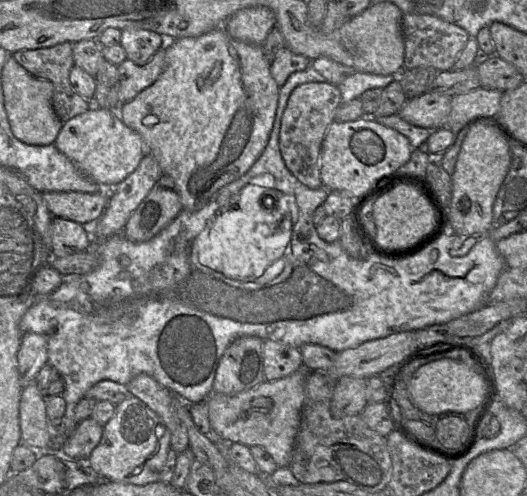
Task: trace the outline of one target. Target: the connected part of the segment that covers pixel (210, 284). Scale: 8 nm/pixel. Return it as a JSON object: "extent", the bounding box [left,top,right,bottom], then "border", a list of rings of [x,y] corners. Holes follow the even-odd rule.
{"extent":[19,57,504,452],"border":[[[319,57],[313,60],[311,65],[306,70],[291,74],[280,87],[276,114],[267,145],[260,157],[243,176],[221,187],[203,208],[197,211],[181,210],[173,221],[148,241],[132,242],[125,238],[123,233],[118,233],[103,241],[94,242],[94,249],[99,257],[98,266],[86,274],[64,277],[63,282],[55,291],[47,295],[38,295],[22,316],[19,322],[22,334],[33,332],[44,336],[47,341],[47,364],[50,364],[58,371],[65,384],[61,394],[66,402],[65,414],[59,426],[53,429],[52,446],[47,451],[60,452],[61,445],[76,428],[74,421],[76,405],[93,385],[102,380],[111,380],[126,385],[136,375],[144,373],[157,380],[172,391],[175,396],[181,397],[188,404],[205,402],[213,392],[213,382],[222,355],[227,347],[240,337],[256,336],[262,340],[270,339],[296,348],[300,348],[304,344],[317,344],[335,352],[341,352],[346,349],[356,348],[364,342],[385,338],[395,333],[417,331],[435,324],[446,323],[476,311],[486,303],[490,303],[488,295],[495,287],[504,268],[504,260],[496,248],[496,243],[489,234],[459,235],[447,228],[433,244],[420,253],[396,261],[382,258],[372,253],[363,260],[353,259],[346,254],[338,241],[327,243],[318,236],[316,226],[312,221],[312,215],[317,207],[323,205],[329,191],[323,186],[318,189],[310,189],[299,182],[286,168],[279,150],[281,120],[290,94],[302,84],[329,82],[338,87],[341,104],[343,104],[359,98],[367,90],[385,88],[397,78],[397,75],[355,72],[352,68],[327,57]],[[267,196],[272,197],[270,200],[275,209],[269,209],[270,202],[265,205],[265,197]]]}

